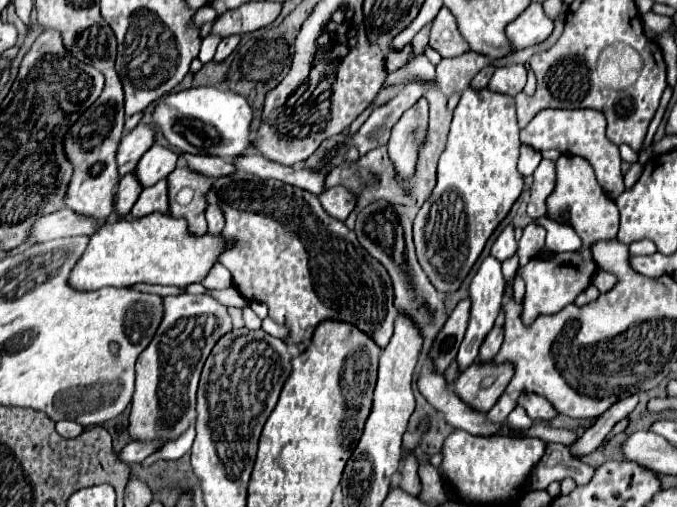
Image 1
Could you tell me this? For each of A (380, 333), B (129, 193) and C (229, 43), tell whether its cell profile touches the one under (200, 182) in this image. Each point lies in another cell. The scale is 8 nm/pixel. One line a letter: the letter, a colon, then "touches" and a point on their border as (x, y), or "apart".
A: touches (208, 192)
B: apart
C: apart

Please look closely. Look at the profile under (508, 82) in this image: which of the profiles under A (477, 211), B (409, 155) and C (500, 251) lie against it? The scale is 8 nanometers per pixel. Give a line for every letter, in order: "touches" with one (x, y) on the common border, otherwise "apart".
A: touches (499, 93)
B: apart
C: apart

